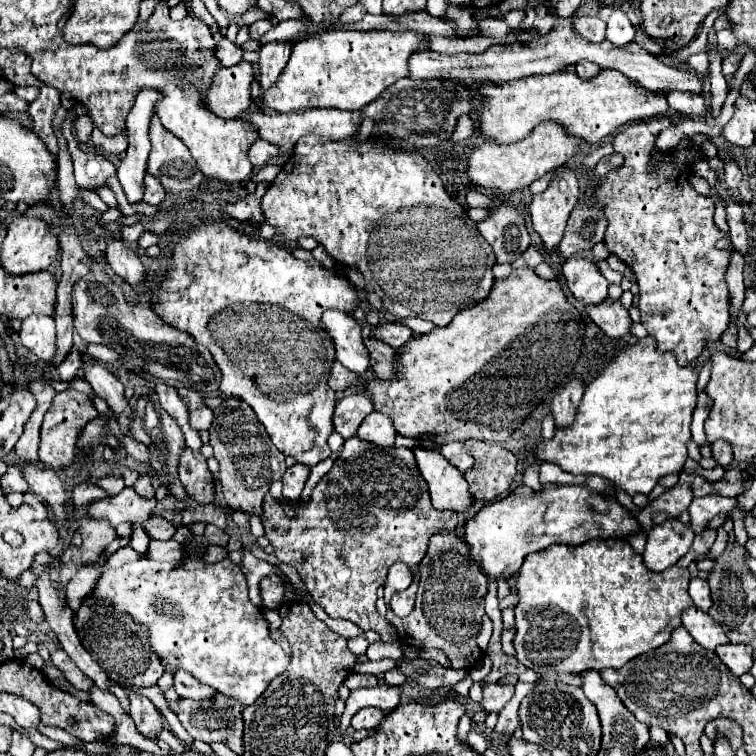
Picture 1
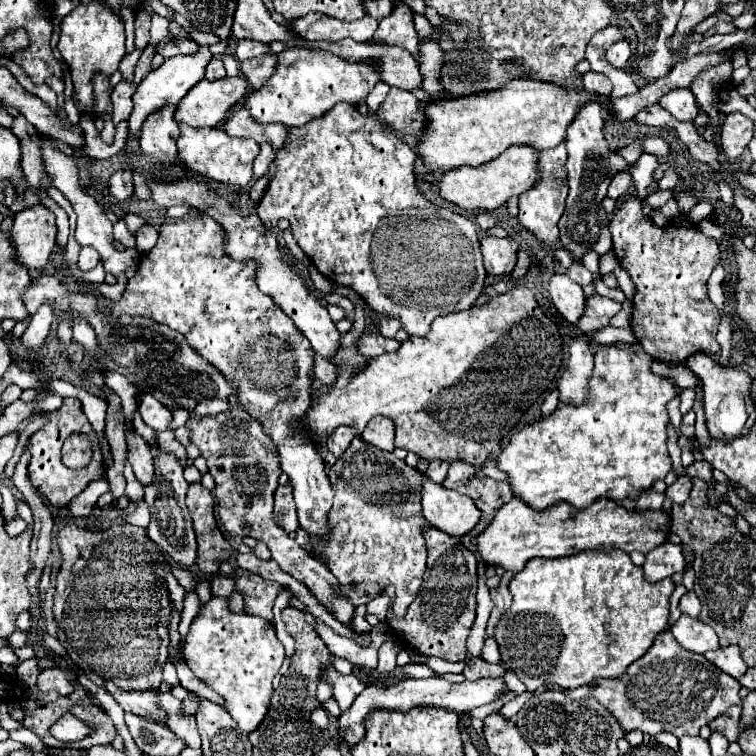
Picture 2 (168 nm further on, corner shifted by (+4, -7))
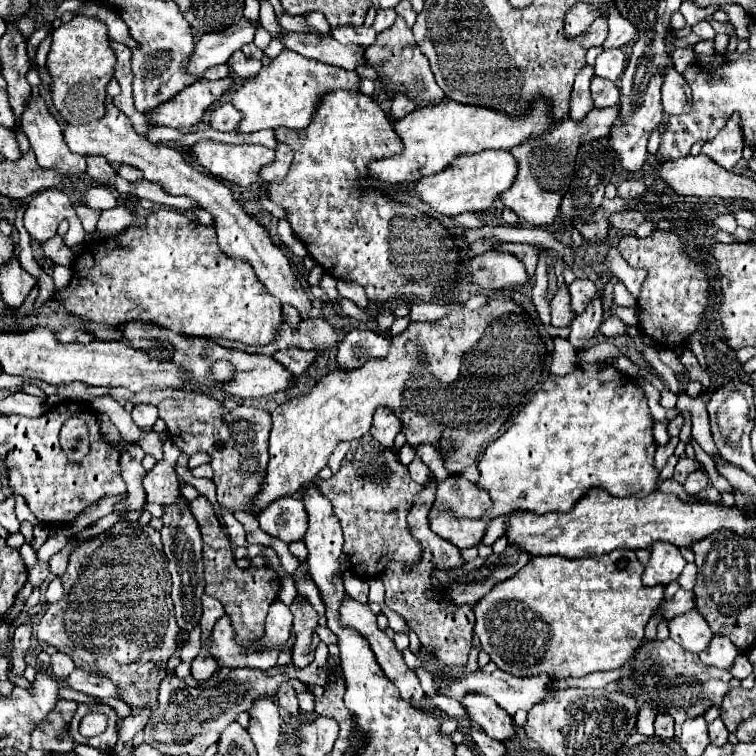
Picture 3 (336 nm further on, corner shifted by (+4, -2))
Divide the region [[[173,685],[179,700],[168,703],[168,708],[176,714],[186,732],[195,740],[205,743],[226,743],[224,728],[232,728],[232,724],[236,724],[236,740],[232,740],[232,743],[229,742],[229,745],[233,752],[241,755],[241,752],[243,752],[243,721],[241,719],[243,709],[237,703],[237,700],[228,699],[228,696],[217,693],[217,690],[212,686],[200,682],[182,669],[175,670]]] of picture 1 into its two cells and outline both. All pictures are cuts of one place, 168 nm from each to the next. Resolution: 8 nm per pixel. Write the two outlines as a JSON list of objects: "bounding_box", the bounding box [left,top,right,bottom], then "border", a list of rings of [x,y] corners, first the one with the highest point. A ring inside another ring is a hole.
[{"bounding_box":[173,670,217,700],"border":[[[175,670],[173,688],[179,699],[205,700],[213,699],[217,690],[200,682],[185,670]]]},{"bounding_box":[168,693,243,755],"border":[[[217,693],[213,699],[179,699],[168,703],[168,708],[176,714],[180,724],[192,738],[205,743],[226,743],[227,739],[224,738],[224,728],[232,728],[232,724],[236,724],[236,740],[232,740],[232,743],[229,742],[229,745],[236,754],[241,755],[241,752],[243,752],[243,721],[241,719],[243,709],[237,703],[237,700],[228,699],[228,696]]]}]

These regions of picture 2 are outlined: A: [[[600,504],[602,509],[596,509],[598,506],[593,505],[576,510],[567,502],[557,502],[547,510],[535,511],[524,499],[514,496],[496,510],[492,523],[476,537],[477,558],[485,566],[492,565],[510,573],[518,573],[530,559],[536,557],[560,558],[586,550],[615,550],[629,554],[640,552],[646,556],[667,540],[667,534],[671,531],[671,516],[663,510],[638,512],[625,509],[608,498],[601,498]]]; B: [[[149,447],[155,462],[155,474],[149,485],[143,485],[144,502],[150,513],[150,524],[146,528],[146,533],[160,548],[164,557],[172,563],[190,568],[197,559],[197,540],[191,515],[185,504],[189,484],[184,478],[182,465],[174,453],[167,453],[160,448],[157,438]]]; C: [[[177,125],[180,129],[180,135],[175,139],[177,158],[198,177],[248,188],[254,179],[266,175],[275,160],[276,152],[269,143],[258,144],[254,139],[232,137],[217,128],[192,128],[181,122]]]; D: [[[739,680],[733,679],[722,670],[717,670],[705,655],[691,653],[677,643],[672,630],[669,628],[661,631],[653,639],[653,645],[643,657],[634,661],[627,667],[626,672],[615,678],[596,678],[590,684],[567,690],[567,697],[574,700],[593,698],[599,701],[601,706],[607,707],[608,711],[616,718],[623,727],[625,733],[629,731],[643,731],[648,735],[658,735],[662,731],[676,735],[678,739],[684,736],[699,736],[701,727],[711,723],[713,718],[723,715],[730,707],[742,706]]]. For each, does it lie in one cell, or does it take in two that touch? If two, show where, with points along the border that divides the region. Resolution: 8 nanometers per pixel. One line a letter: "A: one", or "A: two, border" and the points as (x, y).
A: one
B: one
C: two, border (260, 144), (259, 150), (251, 163), (252, 176), (254, 178)
D: one

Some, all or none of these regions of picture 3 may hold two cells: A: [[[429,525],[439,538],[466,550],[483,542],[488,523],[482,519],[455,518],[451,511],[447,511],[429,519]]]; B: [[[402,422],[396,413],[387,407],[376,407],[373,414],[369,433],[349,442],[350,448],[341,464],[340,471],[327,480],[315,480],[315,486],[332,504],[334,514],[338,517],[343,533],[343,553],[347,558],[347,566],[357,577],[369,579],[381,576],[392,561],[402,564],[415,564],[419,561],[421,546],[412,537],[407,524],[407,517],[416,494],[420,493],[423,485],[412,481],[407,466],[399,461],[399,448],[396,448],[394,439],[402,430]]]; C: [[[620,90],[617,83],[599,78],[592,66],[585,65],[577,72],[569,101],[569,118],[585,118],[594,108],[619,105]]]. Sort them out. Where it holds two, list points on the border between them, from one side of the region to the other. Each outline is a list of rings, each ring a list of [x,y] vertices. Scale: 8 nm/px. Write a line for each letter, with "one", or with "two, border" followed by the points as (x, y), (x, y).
A: one
B: two, border (368, 433), (382, 444), (386, 446), (392, 445)
C: two, border (595, 75), (590, 83), (591, 100), (595, 107)

